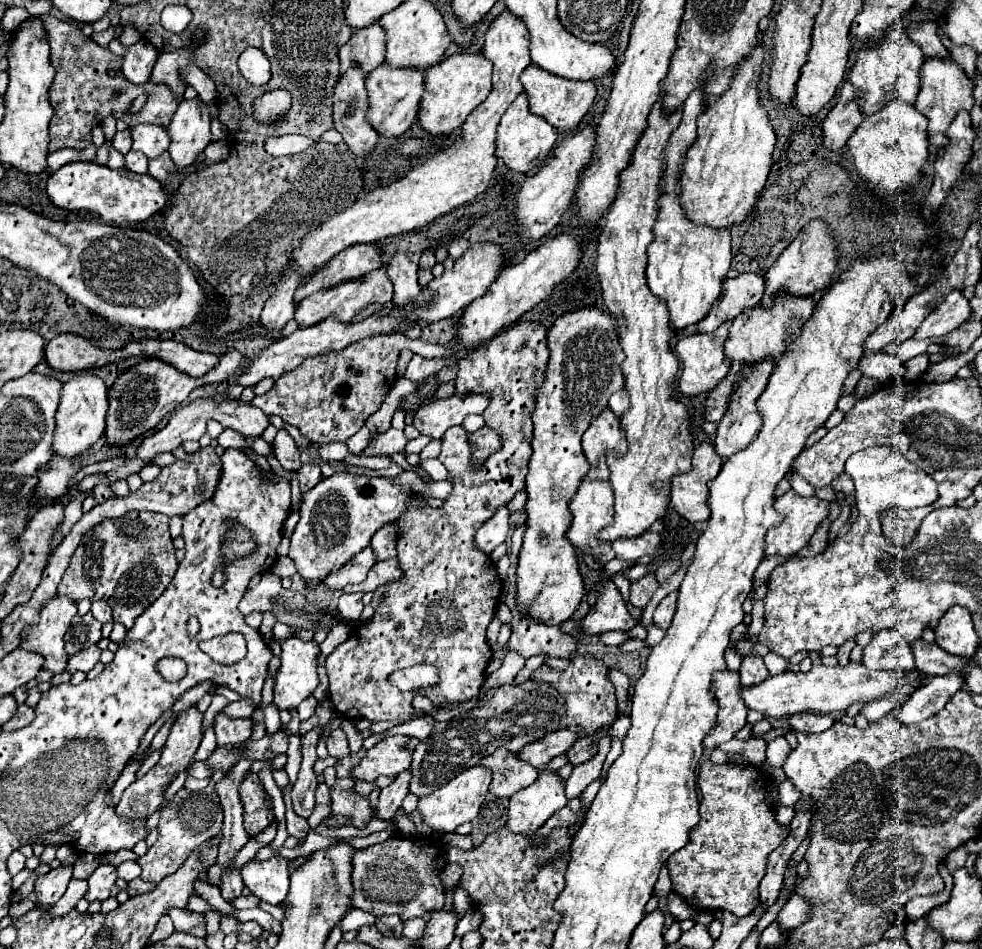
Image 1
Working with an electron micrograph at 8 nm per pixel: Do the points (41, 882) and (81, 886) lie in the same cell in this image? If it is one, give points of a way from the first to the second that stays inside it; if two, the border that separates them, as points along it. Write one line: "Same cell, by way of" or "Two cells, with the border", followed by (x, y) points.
Two cells, with the border (52, 906), (55, 905), (62, 898), (62, 895), (64, 895), (64, 893), (66, 892), (66, 889), (68, 888), (68, 883), (72, 878)

